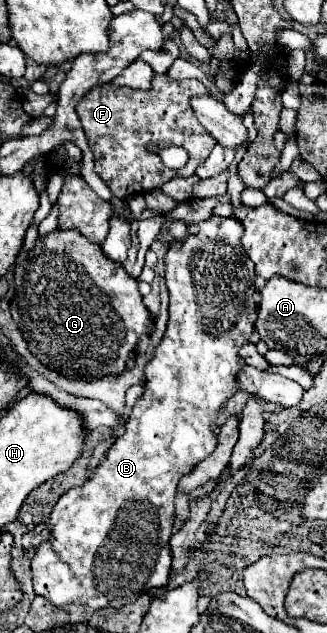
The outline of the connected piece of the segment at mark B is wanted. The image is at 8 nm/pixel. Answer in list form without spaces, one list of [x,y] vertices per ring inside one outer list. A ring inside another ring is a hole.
[[[212,216],[204,222],[196,222],[188,226],[188,238],[182,240],[176,248],[174,242],[170,244],[170,250],[166,254],[166,286],[170,292],[170,320],[168,320],[168,328],[166,334],[160,342],[160,346],[154,352],[154,358],[148,362],[144,374],[146,374],[146,384],[144,384],[144,394],[136,400],[130,420],[126,420],[122,432],[118,434],[116,442],[110,446],[106,460],[96,468],[96,474],[86,480],[82,486],[68,490],[54,506],[52,514],[50,514],[50,542],[46,544],[46,550],[42,550],[42,546],[36,550],[34,558],[32,558],[32,580],[34,580],[34,590],[40,596],[46,596],[48,602],[52,602],[54,606],[64,606],[64,604],[84,604],[90,606],[94,610],[98,608],[106,608],[106,606],[114,606],[120,608],[124,604],[134,602],[138,596],[142,596],[144,592],[148,592],[150,588],[160,588],[168,584],[170,578],[170,534],[172,534],[172,524],[174,524],[174,496],[176,496],[176,486],[178,480],[188,474],[200,460],[204,460],[208,454],[214,452],[216,444],[218,444],[218,434],[216,434],[216,418],[218,412],[222,410],[222,406],[226,404],[228,398],[232,398],[240,386],[238,386],[238,372],[246,366],[244,358],[238,354],[240,348],[244,344],[250,342],[250,336],[254,332],[254,324],[250,322],[250,314],[256,310],[256,300],[252,298],[256,294],[256,274],[254,274],[254,264],[252,262],[240,262],[240,258],[246,258],[246,252],[242,248],[242,238],[244,234],[244,226],[240,220],[236,220],[234,216],[230,218],[222,218],[222,216]]]

